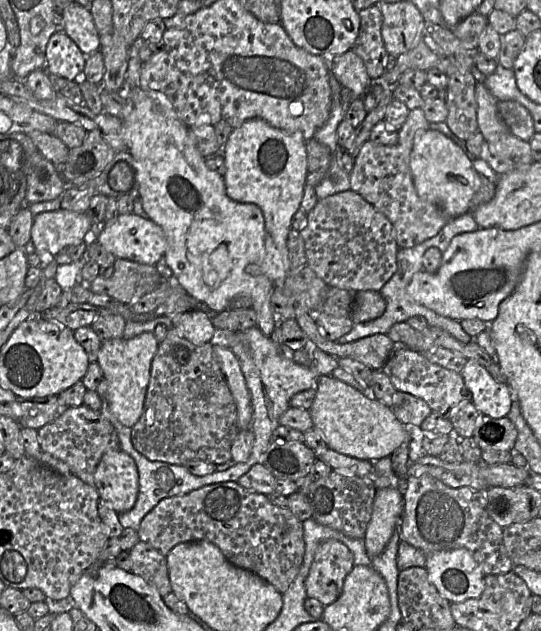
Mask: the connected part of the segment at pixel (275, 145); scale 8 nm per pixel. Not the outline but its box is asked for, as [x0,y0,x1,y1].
[223,118,309,291]

